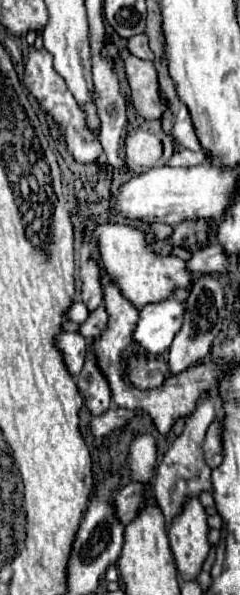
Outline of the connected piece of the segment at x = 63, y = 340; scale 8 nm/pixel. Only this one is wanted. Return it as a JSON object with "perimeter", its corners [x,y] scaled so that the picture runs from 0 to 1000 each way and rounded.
{"perimeter":[[[263,560],[238,566],[238,580],[271,597],[271,613],[304,634],[321,634],[354,610],[363,573],[329,560]]]}

